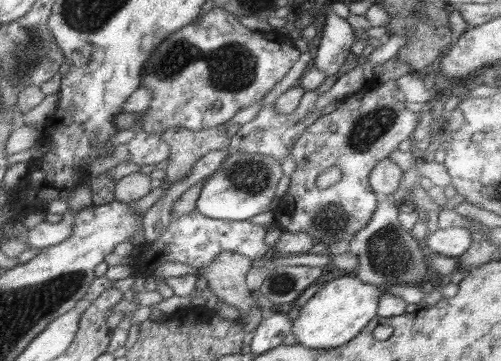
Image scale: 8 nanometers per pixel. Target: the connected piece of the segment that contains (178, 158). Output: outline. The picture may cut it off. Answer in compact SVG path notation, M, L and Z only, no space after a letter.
M217 125L216 127L213 127L211 129L201 129L199 131L190 131L189 129L183 129L183 128L170 128L170 129L167 129L166 131L163 131L161 133L160 137L162 138L162 141L164 143L167 143L167 146L170 148L169 155L168 155L169 162L167 162L167 166L165 167L165 169L162 169L163 171L165 171L165 175L163 175L163 179L160 180L159 182L155 183L155 184L160 184L161 181L167 181L167 185L171 185L173 183L176 183L177 181L181 181L181 179L183 179L183 177L185 177L185 175L187 175L187 173L189 173L189 171L191 171L191 167L193 167L193 163L195 163L195 161L197 161L197 159L199 159L199 157L201 157L201 155L205 155L207 152L211 152L211 151L218 151L218 150L221 150L221 149L225 150L229 146L229 143L230 143L230 139L229 139L229 137L227 137L227 131L225 130L225 127L223 127L223 125Z

